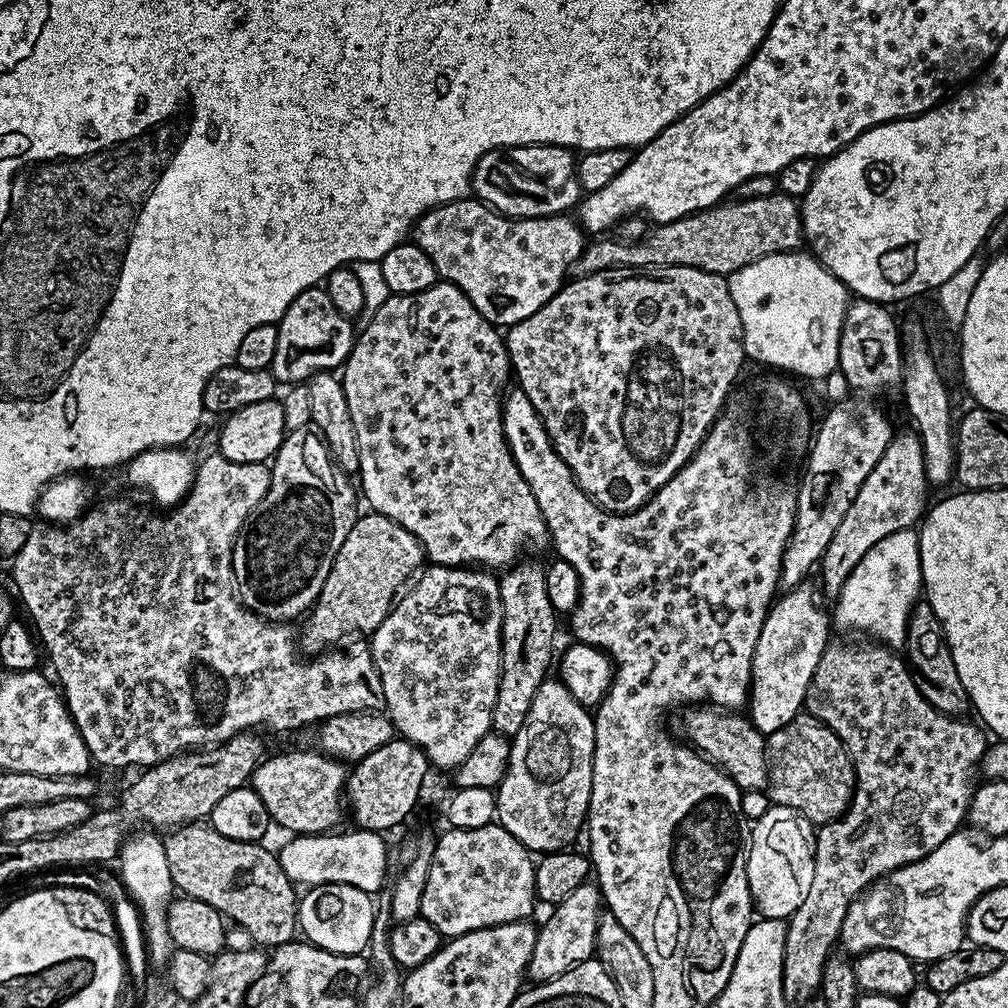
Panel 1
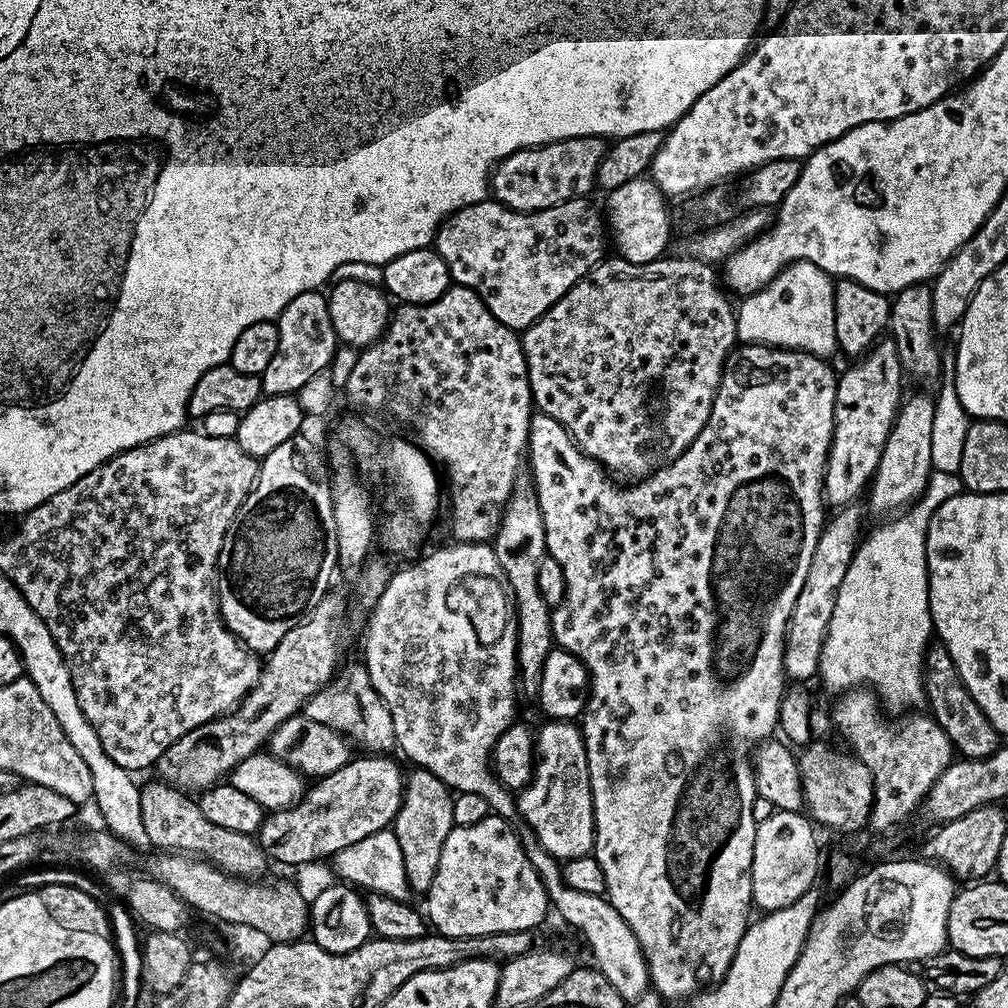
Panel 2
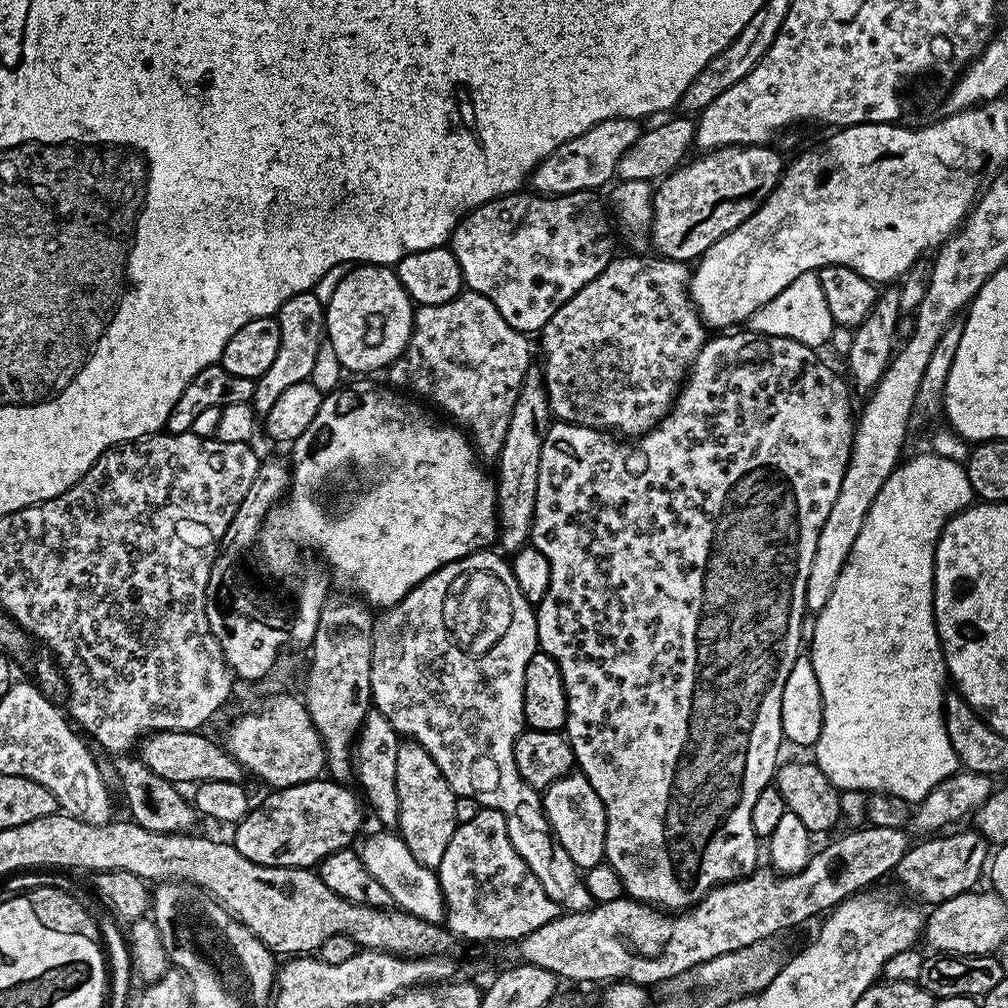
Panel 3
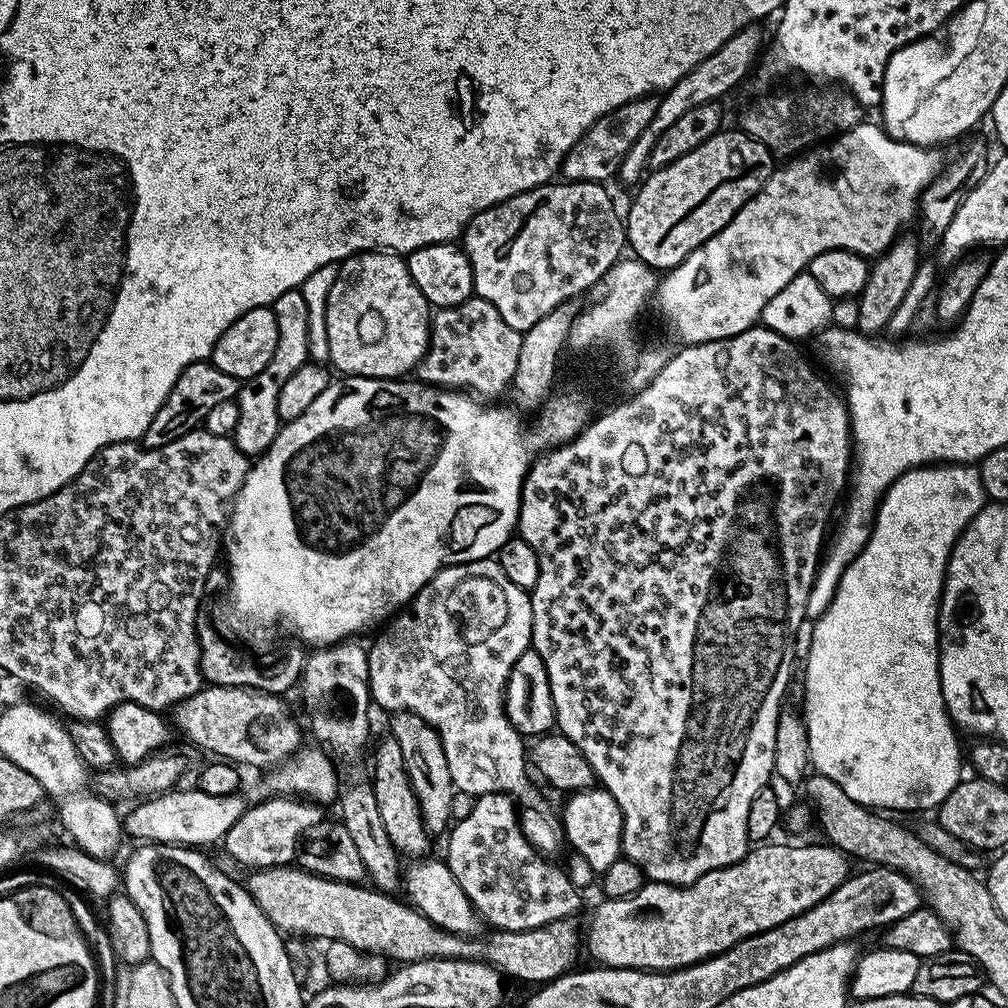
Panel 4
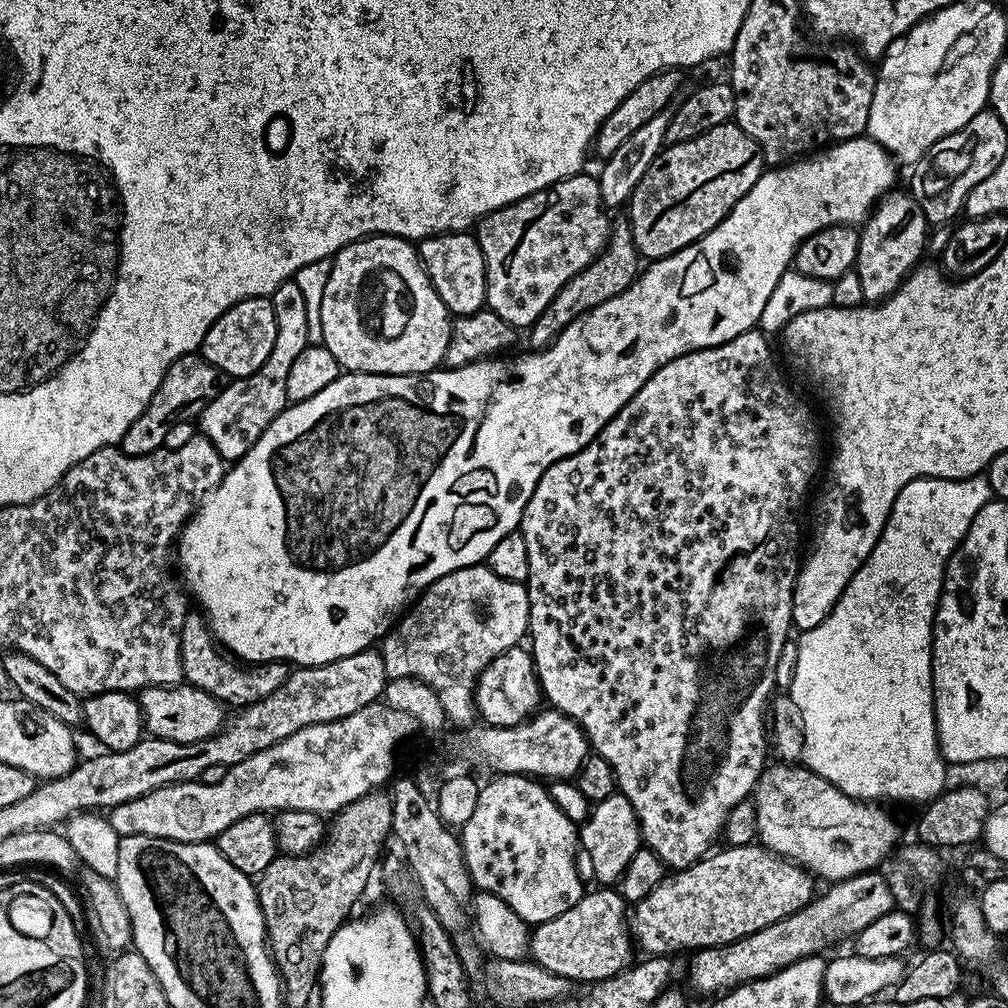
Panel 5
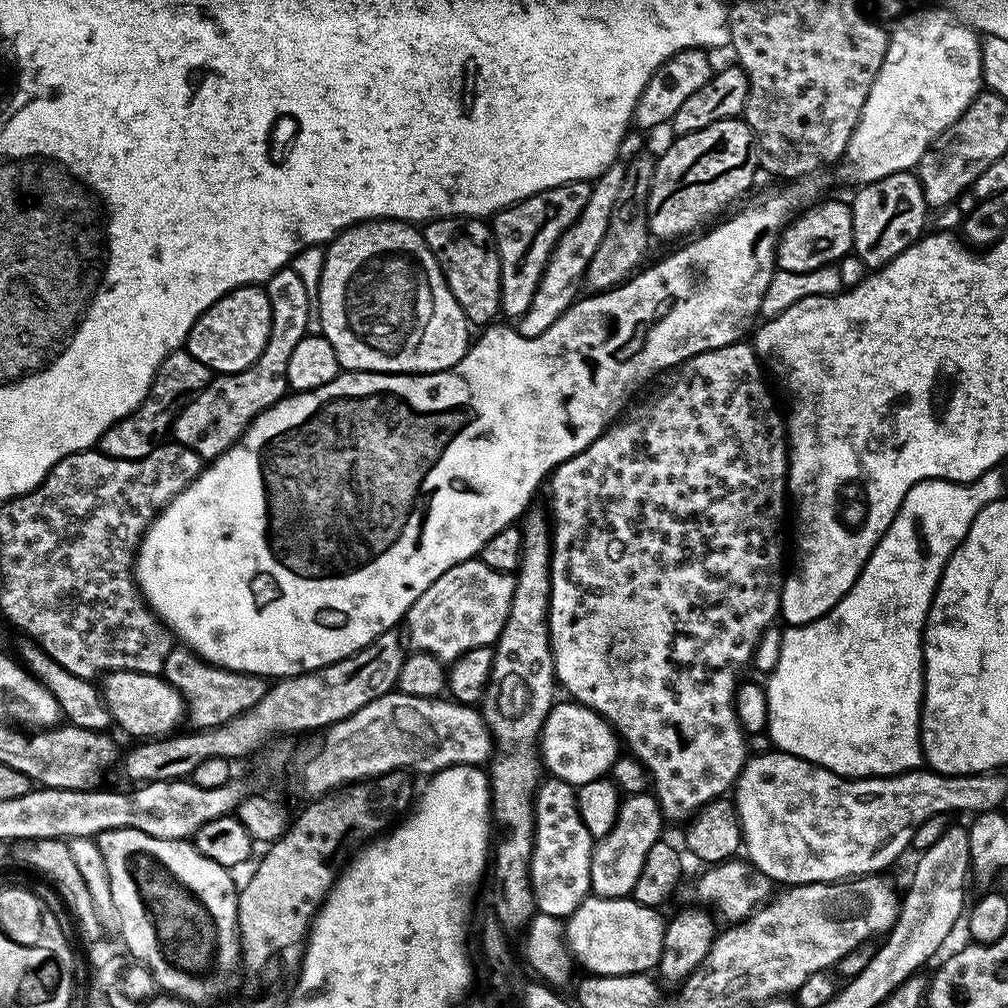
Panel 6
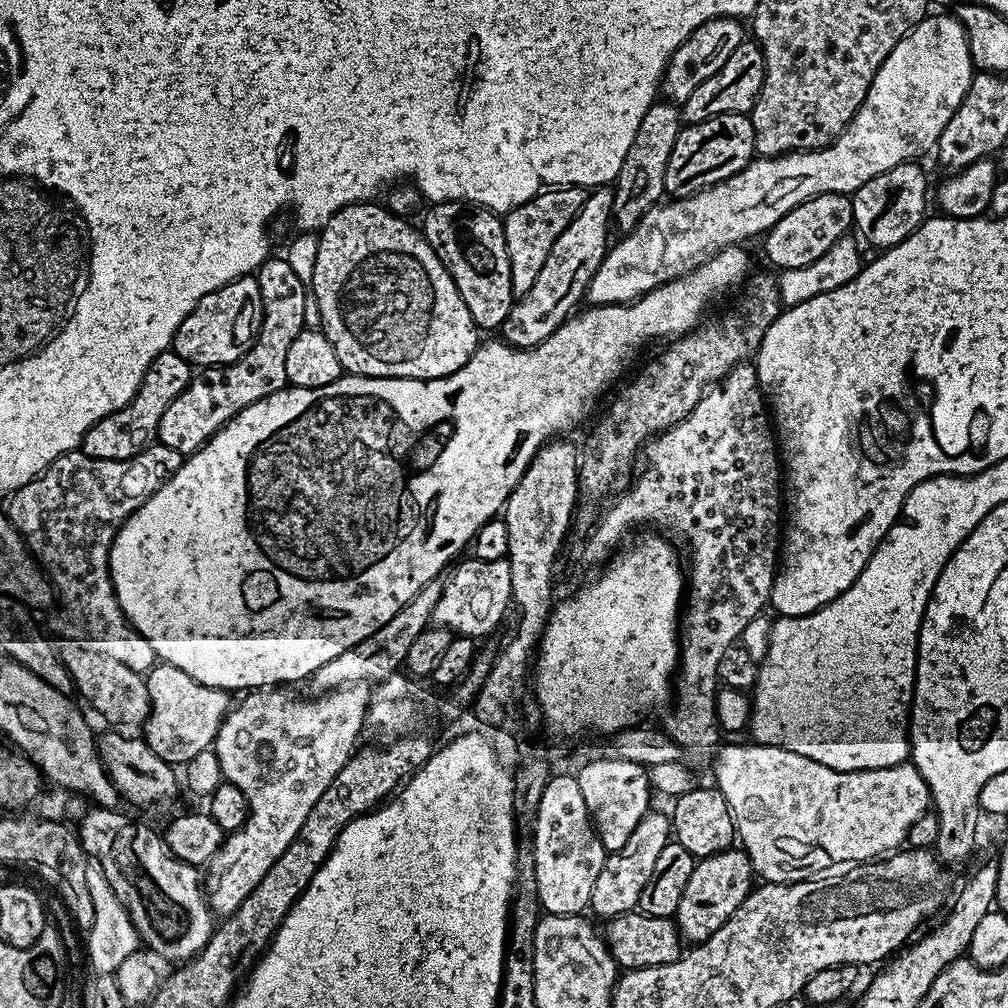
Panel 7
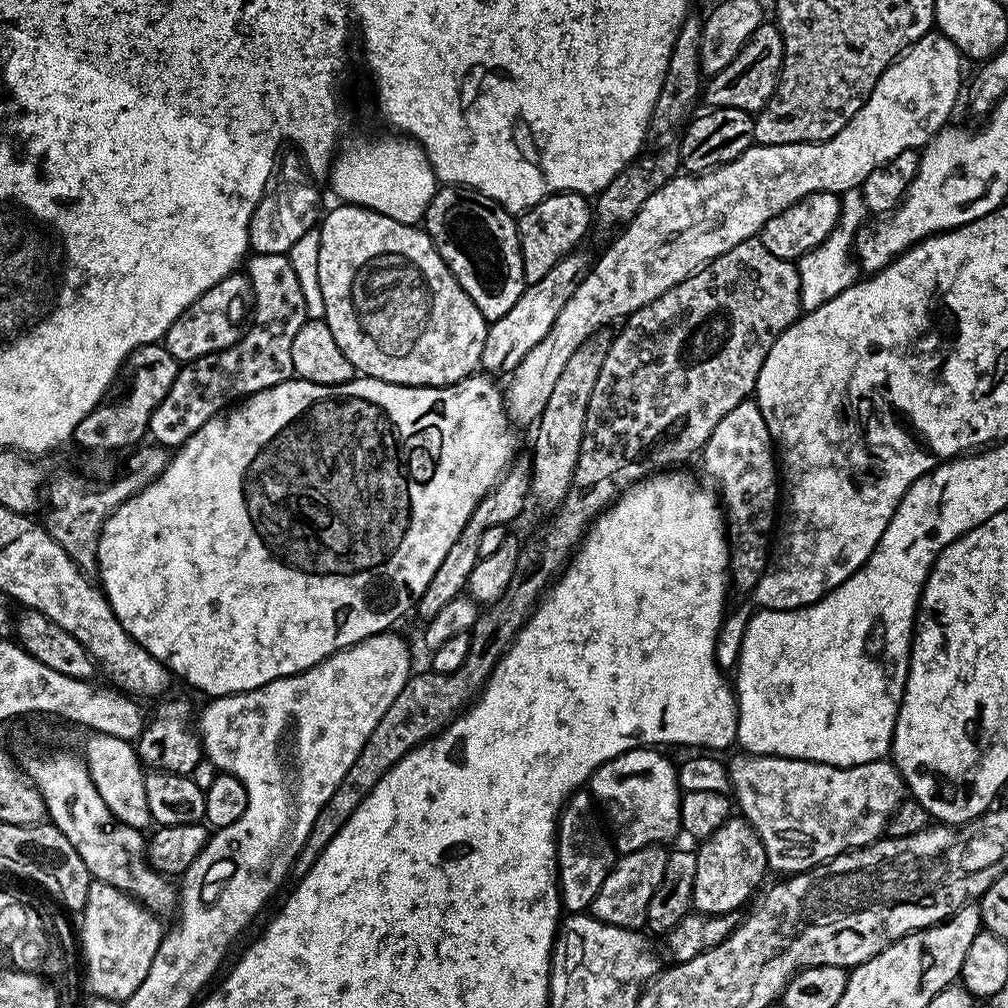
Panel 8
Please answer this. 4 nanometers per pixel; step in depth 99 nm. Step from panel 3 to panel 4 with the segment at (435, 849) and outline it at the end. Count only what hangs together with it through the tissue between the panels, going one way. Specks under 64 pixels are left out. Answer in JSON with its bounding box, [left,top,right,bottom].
[391,712,454,833]

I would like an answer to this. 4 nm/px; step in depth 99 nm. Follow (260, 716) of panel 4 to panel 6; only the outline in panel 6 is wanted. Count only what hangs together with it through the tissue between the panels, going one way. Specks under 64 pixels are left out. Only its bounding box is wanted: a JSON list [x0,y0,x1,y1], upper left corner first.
[102,670,185,741]

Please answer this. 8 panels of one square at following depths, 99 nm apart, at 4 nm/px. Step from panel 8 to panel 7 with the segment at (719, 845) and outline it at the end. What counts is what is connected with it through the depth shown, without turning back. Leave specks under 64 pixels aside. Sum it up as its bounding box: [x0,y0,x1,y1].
[674,847,753,942]

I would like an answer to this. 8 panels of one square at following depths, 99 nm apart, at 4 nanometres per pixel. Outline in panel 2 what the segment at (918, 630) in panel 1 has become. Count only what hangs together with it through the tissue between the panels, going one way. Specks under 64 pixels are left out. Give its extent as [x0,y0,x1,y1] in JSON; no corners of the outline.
[924,642,1000,760]

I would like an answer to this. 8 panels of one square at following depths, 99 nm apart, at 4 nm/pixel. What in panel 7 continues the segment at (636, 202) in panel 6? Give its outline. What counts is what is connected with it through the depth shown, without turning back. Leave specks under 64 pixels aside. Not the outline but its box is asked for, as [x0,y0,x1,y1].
[612,102,682,233]

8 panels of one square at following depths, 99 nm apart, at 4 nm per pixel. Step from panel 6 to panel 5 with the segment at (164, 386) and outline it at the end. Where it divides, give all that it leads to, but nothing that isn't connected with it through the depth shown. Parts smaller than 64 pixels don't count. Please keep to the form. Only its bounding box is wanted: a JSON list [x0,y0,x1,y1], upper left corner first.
[118,354,225,456]

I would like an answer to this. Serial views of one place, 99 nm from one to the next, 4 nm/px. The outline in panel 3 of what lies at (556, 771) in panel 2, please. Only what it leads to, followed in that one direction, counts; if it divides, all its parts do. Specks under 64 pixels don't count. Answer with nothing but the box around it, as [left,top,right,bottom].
[542,770,606,870]

